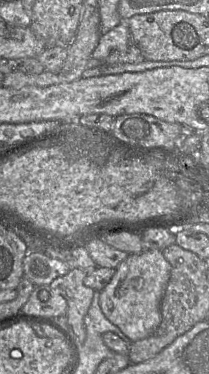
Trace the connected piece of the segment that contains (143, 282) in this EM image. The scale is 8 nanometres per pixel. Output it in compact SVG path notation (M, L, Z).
M162 250L129 254L117 267L110 282L100 292L99 303L105 317L132 342L155 333L161 323L160 303L170 279L171 265Z

